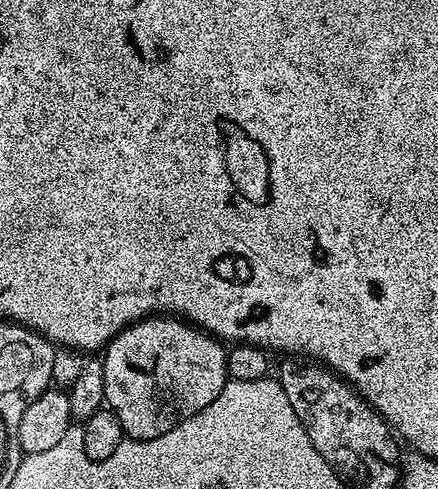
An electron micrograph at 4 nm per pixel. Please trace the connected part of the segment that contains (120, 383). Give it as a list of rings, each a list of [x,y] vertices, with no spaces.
[[[149,317],[140,319],[122,329],[103,348],[106,360],[106,397],[107,410],[122,421],[125,436],[130,439],[153,439],[162,437],[162,433],[170,433],[182,421],[186,421],[194,413],[202,413],[218,393],[222,393],[229,377],[226,373],[226,357],[228,352],[221,340],[211,336],[199,327],[179,317]]]

